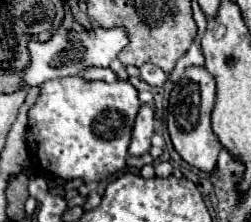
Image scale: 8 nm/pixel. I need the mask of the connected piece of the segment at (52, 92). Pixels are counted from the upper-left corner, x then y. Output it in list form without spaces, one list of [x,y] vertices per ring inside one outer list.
[[[79,76],[45,82],[37,104],[29,110],[25,140],[31,156],[39,162],[41,150],[41,168],[63,180],[83,178],[85,182],[105,182],[125,168],[131,128],[139,106],[137,90],[129,82],[83,82]]]

